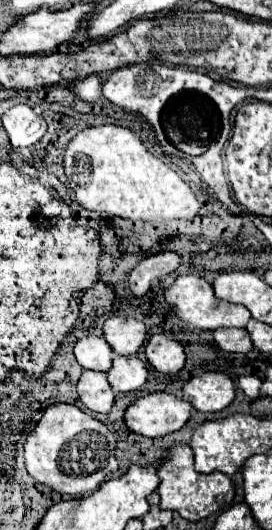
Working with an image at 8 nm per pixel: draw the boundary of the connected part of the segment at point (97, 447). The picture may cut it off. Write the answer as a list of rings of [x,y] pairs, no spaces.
[[[54,403],[50,405],[42,419],[34,425],[32,433],[24,445],[24,459],[28,473],[58,493],[66,493],[70,497],[84,497],[98,489],[112,473],[118,471],[116,453],[116,437],[114,433],[98,419],[80,411],[70,403]]]

